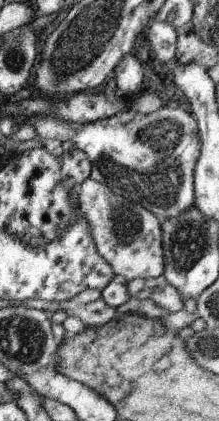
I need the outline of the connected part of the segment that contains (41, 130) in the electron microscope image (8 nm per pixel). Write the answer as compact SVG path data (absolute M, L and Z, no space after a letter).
M162 105L145 115L133 111L113 113L107 119L85 125L71 125L53 115L29 117L16 123L33 127L37 133L35 138L71 141L75 149L83 151L89 158L89 178L142 205L160 223L175 219L194 205L193 172L201 139L192 114L175 105Z

